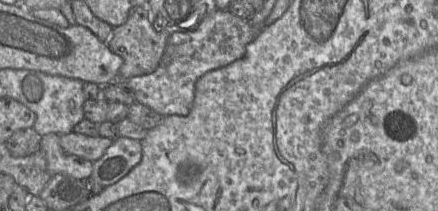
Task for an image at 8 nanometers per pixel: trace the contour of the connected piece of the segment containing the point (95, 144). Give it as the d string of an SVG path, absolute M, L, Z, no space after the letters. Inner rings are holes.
M74 132L60 135L60 145L65 153L92 162L97 161L112 143L112 139L101 136L92 137Z

